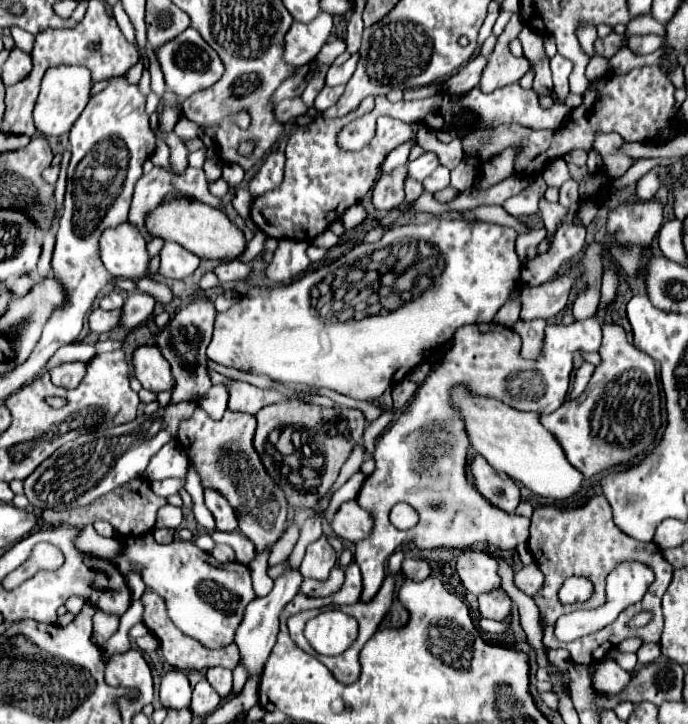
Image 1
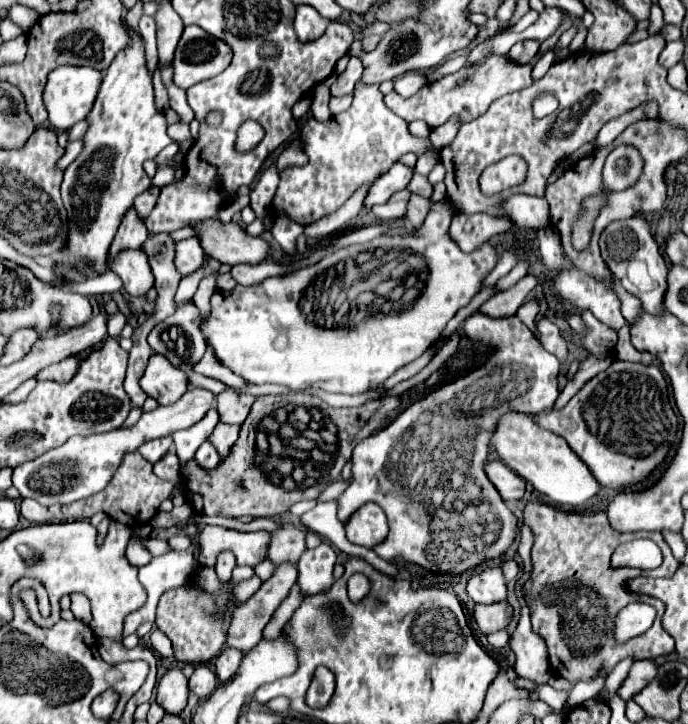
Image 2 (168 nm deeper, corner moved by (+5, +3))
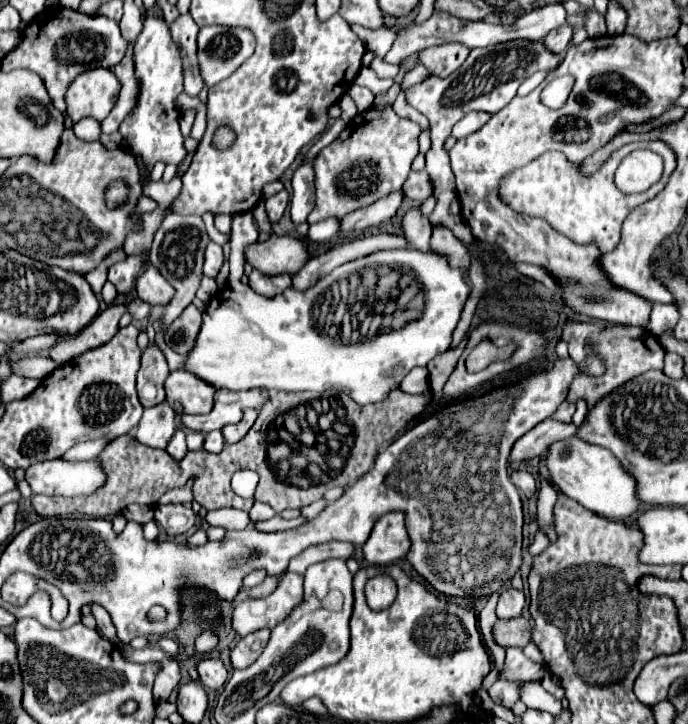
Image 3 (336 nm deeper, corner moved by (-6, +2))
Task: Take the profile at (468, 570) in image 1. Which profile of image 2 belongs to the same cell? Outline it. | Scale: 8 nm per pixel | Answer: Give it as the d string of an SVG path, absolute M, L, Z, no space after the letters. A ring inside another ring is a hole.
M499 568L485 570L479 576L471 578L467 584L469 596L477 604L495 604L495 602L505 602L507 600L507 586L503 572Z

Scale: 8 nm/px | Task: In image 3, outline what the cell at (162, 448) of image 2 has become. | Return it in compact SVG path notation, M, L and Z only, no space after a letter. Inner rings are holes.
M164 401L152 409L146 409L138 429L136 429L136 439L148 447L154 449L166 449L168 441L176 433L178 423L174 419L172 407Z

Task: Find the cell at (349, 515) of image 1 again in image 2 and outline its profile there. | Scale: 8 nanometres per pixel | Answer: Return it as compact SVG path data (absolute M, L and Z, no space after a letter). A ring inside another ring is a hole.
M373 502L361 506L347 520L345 530L347 530L347 538L351 544L365 546L365 548L373 548L373 546L381 544L389 534L385 512Z

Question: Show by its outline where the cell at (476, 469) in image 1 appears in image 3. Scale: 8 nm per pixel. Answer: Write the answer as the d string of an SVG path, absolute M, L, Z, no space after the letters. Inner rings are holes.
M512 471L510 479L526 497L532 497L536 493L536 479L528 471Z

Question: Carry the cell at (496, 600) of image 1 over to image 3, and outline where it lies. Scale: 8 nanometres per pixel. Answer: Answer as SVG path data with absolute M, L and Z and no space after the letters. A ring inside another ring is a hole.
M512 617L512 621L496 619L494 627L494 641L500 647L524 647L530 641L530 623L526 617Z

